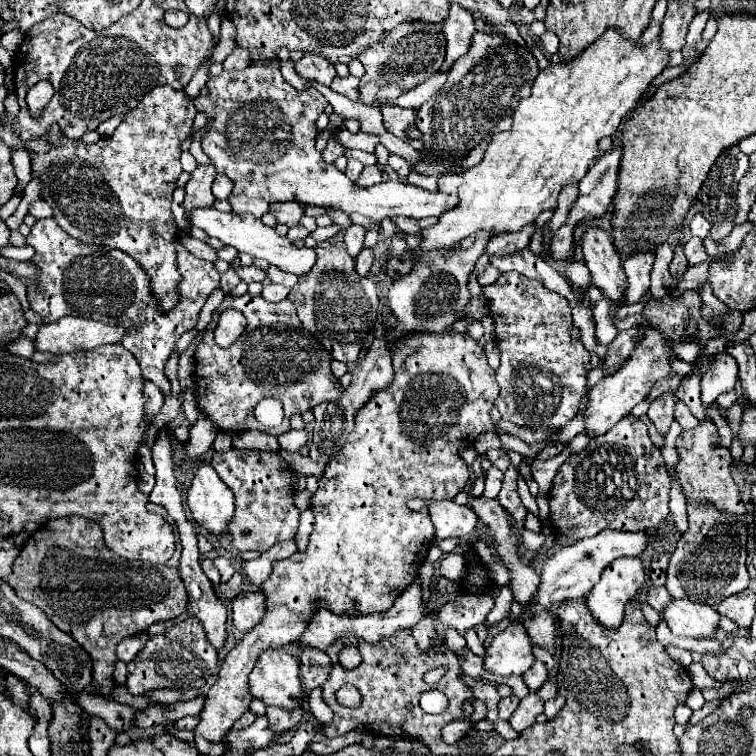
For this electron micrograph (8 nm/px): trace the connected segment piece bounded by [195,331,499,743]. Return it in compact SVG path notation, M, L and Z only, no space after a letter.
M409 333L409 337L401 337L401 341L397 341L393 347L393 369L395 377L389 387L377 391L355 413L353 431L319 479L319 487L311 497L315 527L309 535L307 549L297 551L289 559L281 559L273 565L269 579L265 585L261 585L261 591L265 593L265 617L227 653L219 679L209 689L205 707L201 711L201 723L197 725L195 733L203 735L211 743L221 741L233 723L249 709L253 695L249 693L247 677L257 663L257 657L265 649L283 647L297 641L315 613L317 599L325 599L327 609L335 615L369 615L387 611L405 591L405 587L417 579L417 571L433 543L433 523L427 509L411 511L405 503L415 497L423 501L453 499L465 489L471 475L469 467L463 463L463 459L459 459L459 453L467 449L481 433L495 431L489 411L499 397L499 385L495 381L495 371L485 359L483 347L469 333Z

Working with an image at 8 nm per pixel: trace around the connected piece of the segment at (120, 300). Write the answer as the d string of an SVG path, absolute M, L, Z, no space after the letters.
M39 219L25 243L35 249L33 265L39 269L37 281L19 277L27 287L27 299L31 309L43 317L43 323L55 323L65 315L75 317L91 317L95 321L105 321L109 325L125 325L129 333L125 333L125 341L121 345L133 353L137 363L141 365L143 377L161 387L161 391L169 393L169 379L163 369L169 355L175 349L177 339L193 329L199 319L199 311L203 309L207 297L219 289L219 271L213 263L205 263L183 249L177 247L179 271L183 275L181 281L181 301L169 313L161 313L157 309L157 299L151 295L149 275L141 269L141 265L125 255L119 249L85 245L73 237L69 237L53 219Z

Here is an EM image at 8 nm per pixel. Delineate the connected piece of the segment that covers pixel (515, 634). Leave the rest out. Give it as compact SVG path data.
M511 621L507 629L497 633L487 647L485 667L497 675L523 675L535 663L533 643L527 629L519 621Z

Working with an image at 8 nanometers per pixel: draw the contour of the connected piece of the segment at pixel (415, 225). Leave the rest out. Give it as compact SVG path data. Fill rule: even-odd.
M395 217L395 223L397 223L397 227L401 229L401 231L405 231L405 233L415 233L415 235L419 235L423 229L427 229L427 227L431 227L433 223L435 223L437 219L433 219L433 217L427 217L427 219L411 219L411 217Z

